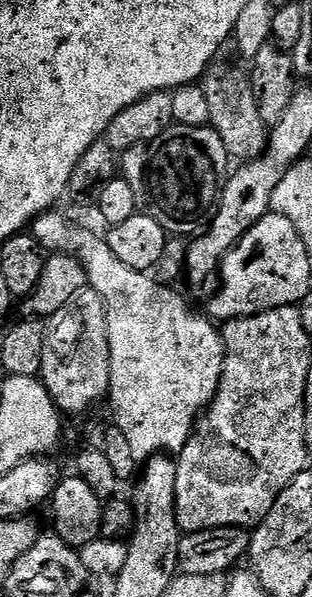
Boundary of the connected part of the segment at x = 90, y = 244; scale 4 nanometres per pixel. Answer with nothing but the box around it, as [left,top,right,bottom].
[32,211,226,463]

